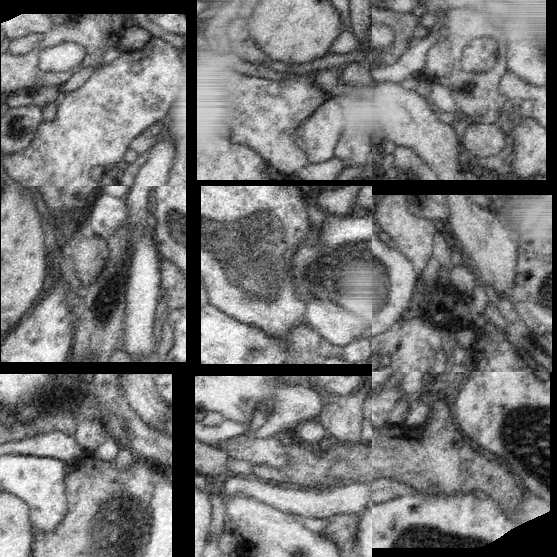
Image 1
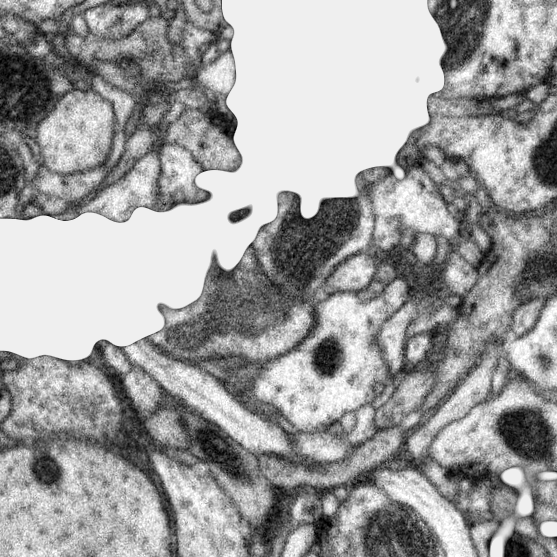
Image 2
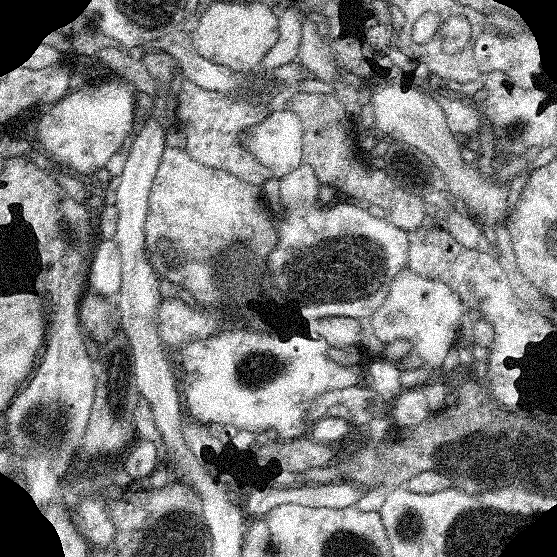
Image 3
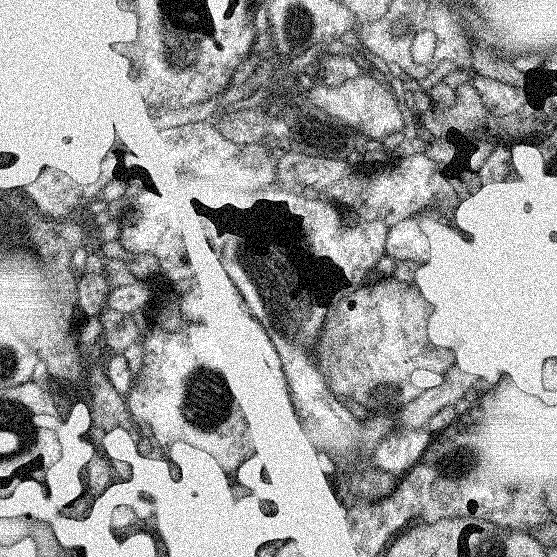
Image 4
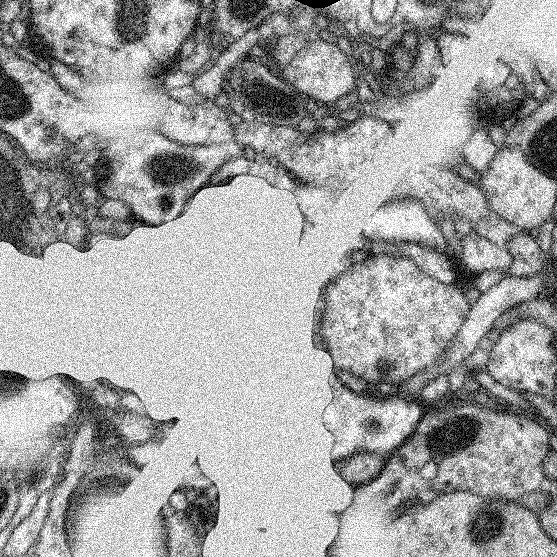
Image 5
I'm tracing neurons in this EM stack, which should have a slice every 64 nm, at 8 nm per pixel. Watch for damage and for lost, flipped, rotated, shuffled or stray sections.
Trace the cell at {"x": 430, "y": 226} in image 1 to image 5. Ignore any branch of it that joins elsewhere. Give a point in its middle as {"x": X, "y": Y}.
{"x": 365, "y": 150}

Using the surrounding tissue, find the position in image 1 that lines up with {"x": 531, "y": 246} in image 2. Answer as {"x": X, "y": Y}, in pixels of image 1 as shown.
{"x": 443, "y": 456}

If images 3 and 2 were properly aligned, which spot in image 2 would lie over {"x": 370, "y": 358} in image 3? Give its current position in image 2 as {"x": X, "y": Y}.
{"x": 399, "y": 271}

